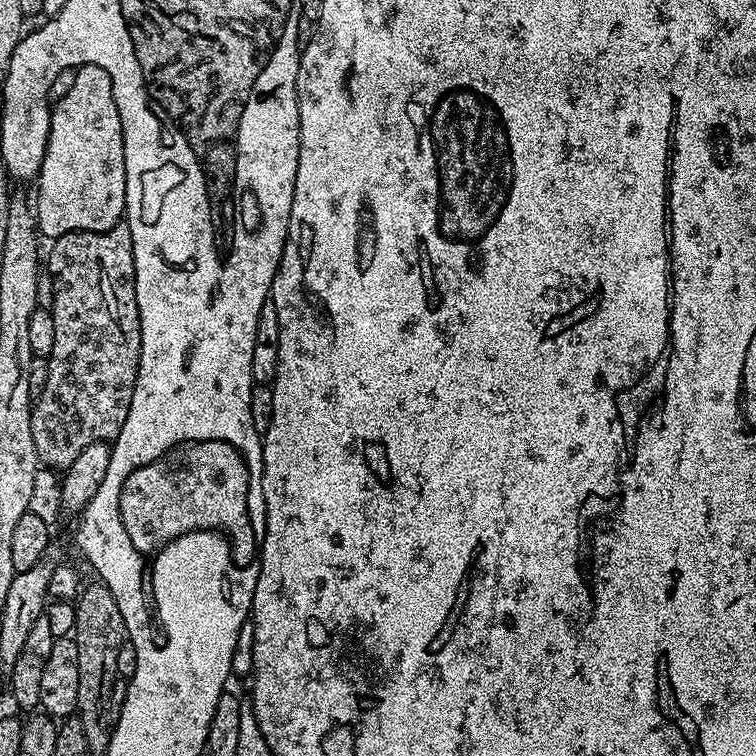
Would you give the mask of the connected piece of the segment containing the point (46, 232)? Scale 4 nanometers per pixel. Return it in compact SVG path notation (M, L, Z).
M93 64L80 65L76 76L66 96L55 101L46 154L34 184L36 226L44 238L71 232L105 232L121 223L124 216L126 162L112 76Z

